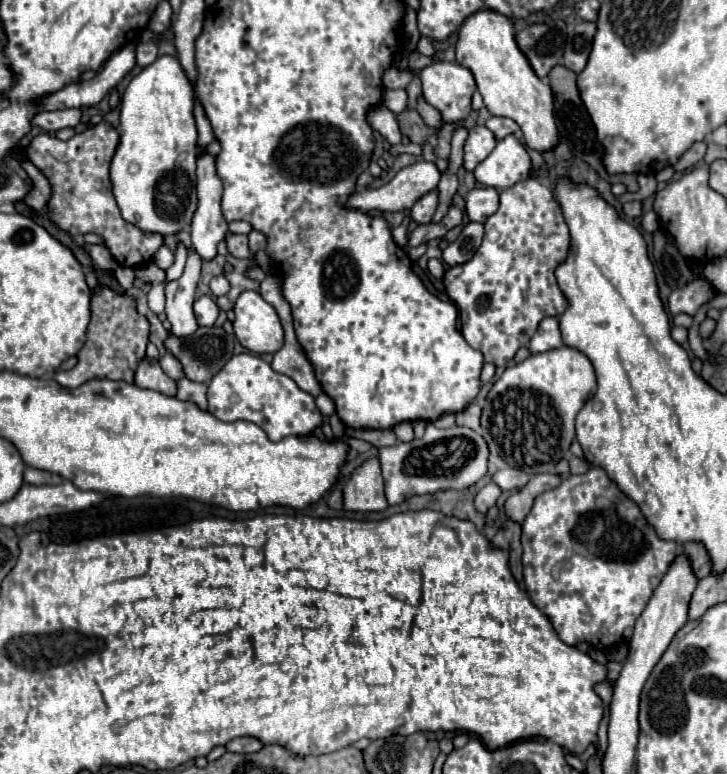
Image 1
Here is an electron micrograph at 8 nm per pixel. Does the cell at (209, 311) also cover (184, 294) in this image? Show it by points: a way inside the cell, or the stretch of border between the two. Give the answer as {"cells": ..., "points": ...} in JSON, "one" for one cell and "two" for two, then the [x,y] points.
{"cells":"two","points":[[196,299],[195,303],[193,304],[193,310],[196,316],[196,321],[199,323],[200,327]]}

